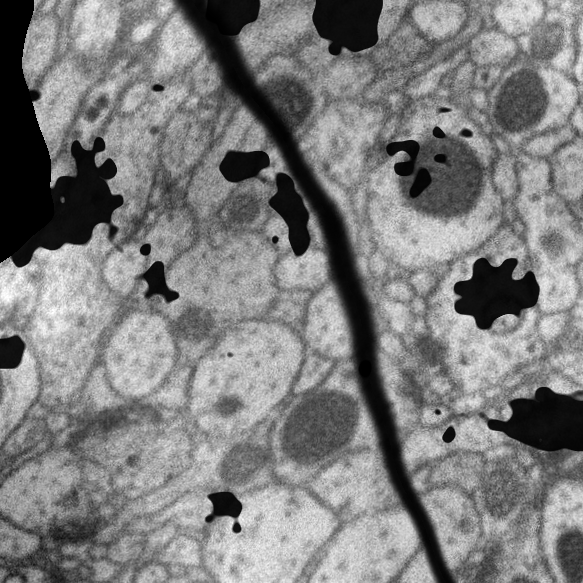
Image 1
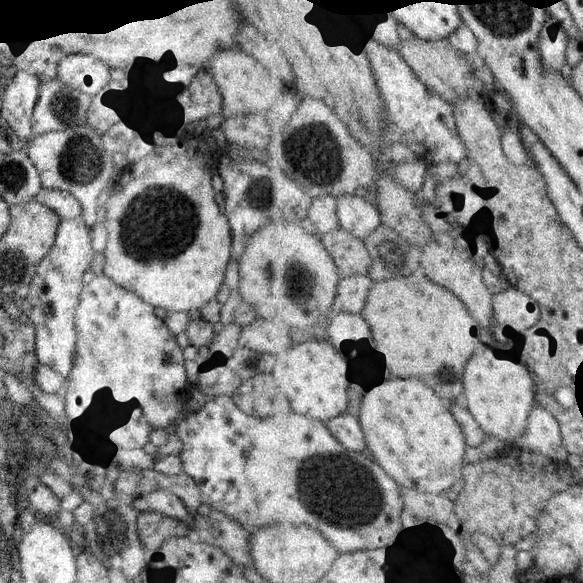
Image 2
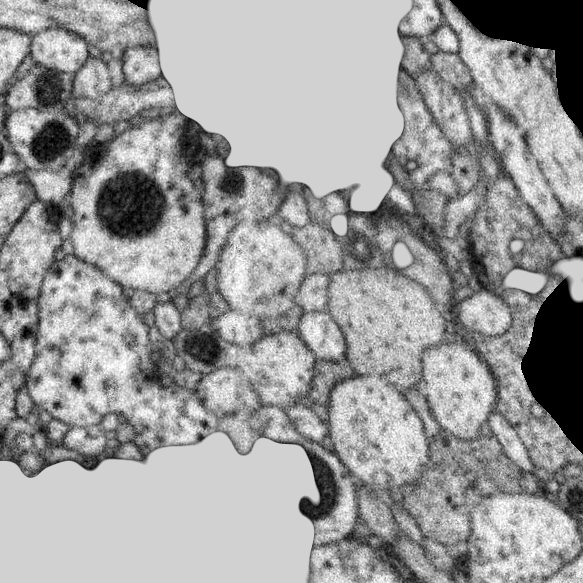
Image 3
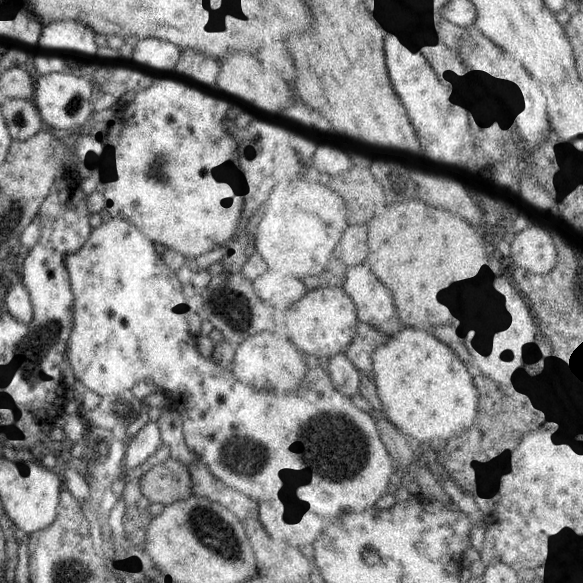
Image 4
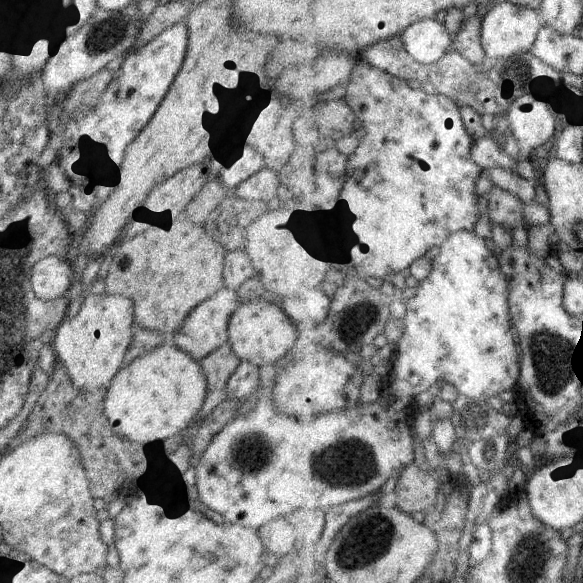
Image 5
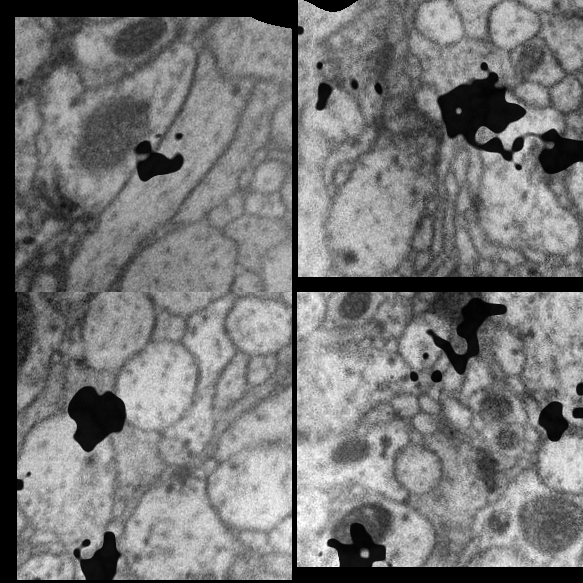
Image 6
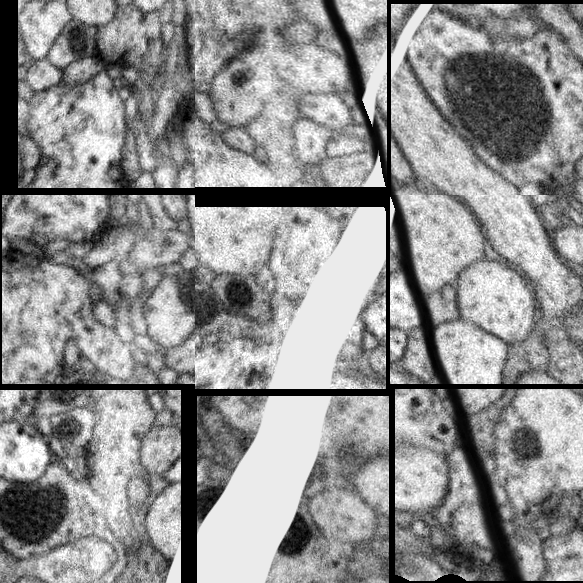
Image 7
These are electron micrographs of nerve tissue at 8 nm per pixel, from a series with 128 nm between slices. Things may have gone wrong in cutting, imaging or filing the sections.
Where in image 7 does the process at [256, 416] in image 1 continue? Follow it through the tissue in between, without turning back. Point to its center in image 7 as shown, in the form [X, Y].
[468, 366]

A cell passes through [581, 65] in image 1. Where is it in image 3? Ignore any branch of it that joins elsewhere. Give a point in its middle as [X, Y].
[6, 49]

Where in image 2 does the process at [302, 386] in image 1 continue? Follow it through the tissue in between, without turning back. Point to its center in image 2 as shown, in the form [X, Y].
[346, 430]

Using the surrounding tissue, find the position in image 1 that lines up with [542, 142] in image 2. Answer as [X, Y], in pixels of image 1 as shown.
[98, 91]

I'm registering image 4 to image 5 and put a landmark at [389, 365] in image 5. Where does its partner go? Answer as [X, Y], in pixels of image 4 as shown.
[197, 353]

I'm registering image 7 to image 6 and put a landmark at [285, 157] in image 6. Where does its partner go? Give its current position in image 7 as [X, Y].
[319, 96]

